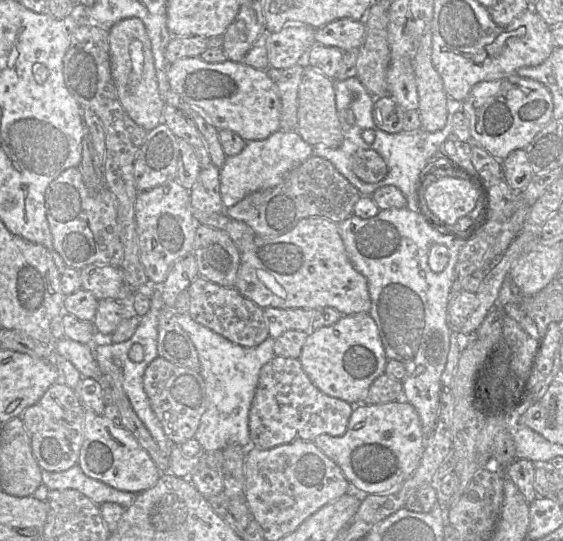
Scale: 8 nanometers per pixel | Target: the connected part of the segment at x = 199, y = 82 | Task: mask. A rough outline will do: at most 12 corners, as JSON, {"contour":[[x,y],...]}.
{"contour":[[186,57],[170,88],[246,142],[280,129],[266,70]]}

